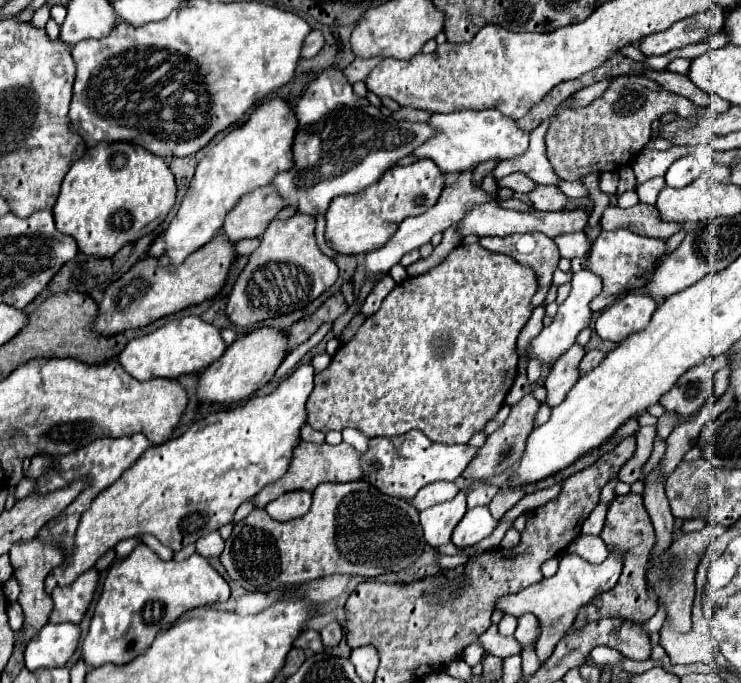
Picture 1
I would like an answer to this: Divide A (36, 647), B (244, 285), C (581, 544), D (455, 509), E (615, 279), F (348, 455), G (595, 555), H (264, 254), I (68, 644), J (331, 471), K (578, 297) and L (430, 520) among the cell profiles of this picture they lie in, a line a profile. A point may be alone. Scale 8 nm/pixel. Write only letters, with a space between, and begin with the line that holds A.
A I
B H
C G
D L
E
F J
K

